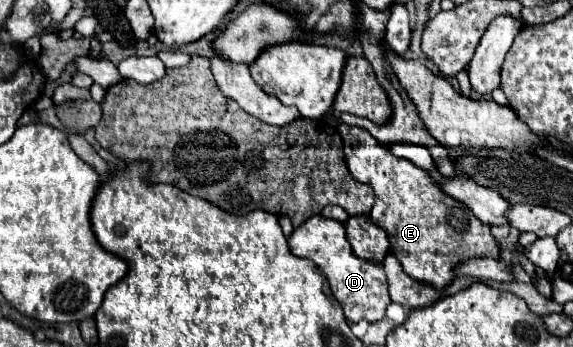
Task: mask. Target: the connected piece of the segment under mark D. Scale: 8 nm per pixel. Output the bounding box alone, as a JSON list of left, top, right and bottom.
[289,216,391,324]

